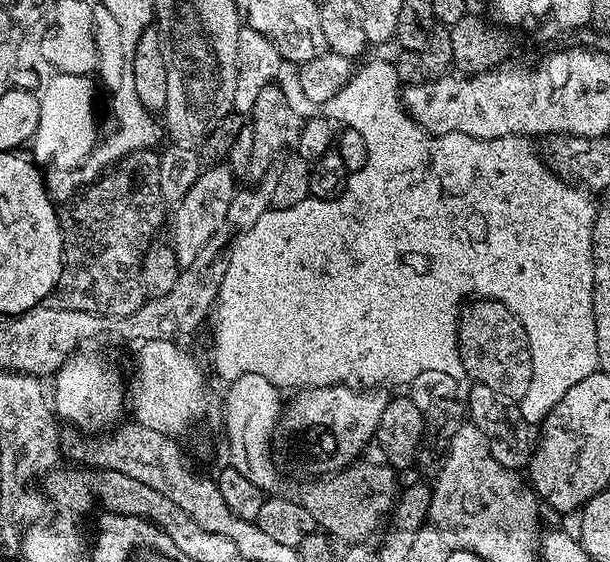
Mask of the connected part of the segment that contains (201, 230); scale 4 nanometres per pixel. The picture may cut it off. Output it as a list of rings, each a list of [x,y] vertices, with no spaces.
[[[227,164],[209,165],[201,169],[198,180],[194,182],[194,188],[190,188],[190,192],[186,192],[186,196],[182,196],[182,200],[175,203],[171,211],[171,220],[176,229],[176,239],[172,247],[174,256],[182,268],[194,264],[194,256],[198,256],[198,252],[206,248],[209,240],[217,237],[225,229],[226,208],[230,208],[230,200],[234,200],[238,189],[235,177],[237,178],[237,175]]]

